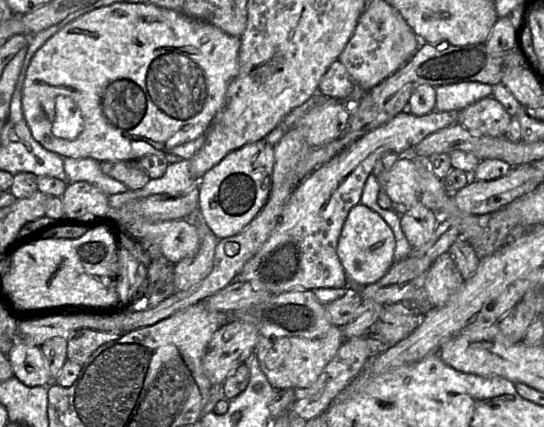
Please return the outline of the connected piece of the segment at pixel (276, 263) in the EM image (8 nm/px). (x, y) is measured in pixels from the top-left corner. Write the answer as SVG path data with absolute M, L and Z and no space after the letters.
M408 111L402 112L315 168L299 183L285 205L278 225L237 277L271 294L347 286L349 278L337 255L338 240L350 210L361 201L375 163L387 152L408 153L430 134L457 124L458 113L433 111L417 117Z

